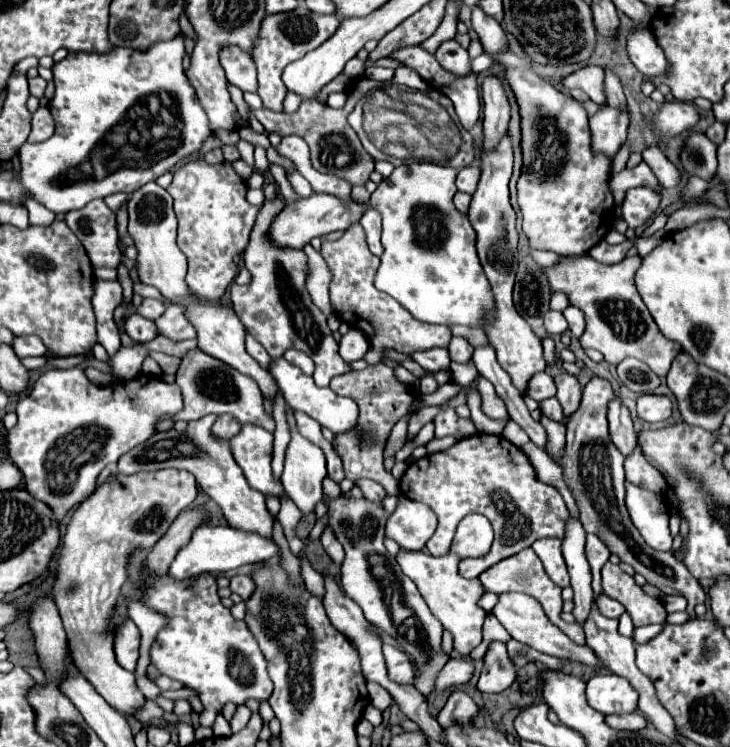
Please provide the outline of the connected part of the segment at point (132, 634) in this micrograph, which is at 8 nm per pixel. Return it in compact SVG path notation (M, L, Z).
M124 619L114 633L116 641L114 641L114 651L116 651L116 659L118 663L128 669L134 671L136 661L138 661L138 645L140 645L140 631L134 625L132 619Z

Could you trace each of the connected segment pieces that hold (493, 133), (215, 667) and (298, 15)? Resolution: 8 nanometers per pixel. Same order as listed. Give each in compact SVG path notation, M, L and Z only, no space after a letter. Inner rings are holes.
M486 75L482 81L482 111L484 111L484 145L492 149L508 129L510 103L504 83L496 75Z
M164 575L164 581L156 581L156 585L148 585L144 589L144 601L146 607L162 613L168 617L168 625L156 635L156 641L150 647L150 663L166 677L180 681L182 685L198 691L198 697L204 705L204 711L200 713L200 725L212 727L216 713L222 709L226 701L232 701L236 705L244 703L248 697L252 699L268 699L272 695L272 681L266 673L266 659L260 653L260 647L256 645L256 639L252 637L250 629L244 625L244 621L236 621L226 609L216 593L216 579L214 575L196 575L190 577L190 581L176 581L170 575Z
M298 5L294 11L288 11L288 13L276 13L276 15L264 17L260 27L260 39L256 41L256 47L252 51L252 59L258 69L258 95L264 107L272 111L282 111L286 85L282 83L280 75L284 67L304 57L308 51L316 49L326 39L330 39L338 29L338 25L340 25L340 19L336 15L318 15L304 5Z

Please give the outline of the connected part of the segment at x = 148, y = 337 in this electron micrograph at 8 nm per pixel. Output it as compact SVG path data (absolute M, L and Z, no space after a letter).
M132 313L132 315L128 315L128 317L124 319L124 331L126 331L136 343L152 341L152 339L158 335L154 321L144 319L144 317L140 317L138 313Z

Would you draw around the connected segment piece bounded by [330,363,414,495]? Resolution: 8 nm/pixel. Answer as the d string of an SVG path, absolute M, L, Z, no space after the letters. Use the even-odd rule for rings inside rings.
M382 363L368 365L364 371L352 371L346 375L338 375L332 379L330 389L338 395L352 397L360 407L358 427L346 435L336 435L336 439L334 439L334 449L340 455L340 459L344 461L346 477L352 481L356 481L360 477L368 477L368 479L374 479L376 483L380 483L388 495L400 495L398 481L392 477L390 471L384 469L382 449L384 449L384 441L388 439L394 423L402 415L408 413L410 403L414 401L412 391L396 381L392 367L382 365Z

